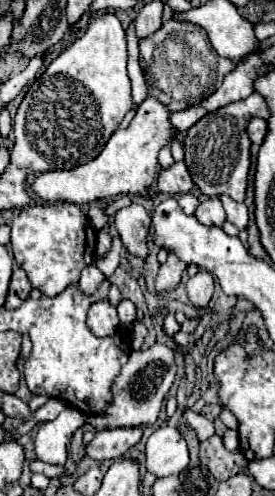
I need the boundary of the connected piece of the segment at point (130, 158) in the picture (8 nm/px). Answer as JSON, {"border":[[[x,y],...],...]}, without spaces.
{"border":[[[148,96],[136,110],[134,120],[126,130],[116,130],[104,150],[84,166],[76,166],[72,170],[50,170],[44,174],[36,174],[32,182],[32,190],[44,202],[74,202],[74,204],[90,204],[100,198],[116,198],[120,194],[138,196],[144,194],[146,188],[156,180],[158,152],[162,146],[170,144],[174,138],[172,124],[168,120],[168,110],[156,98]]]}

